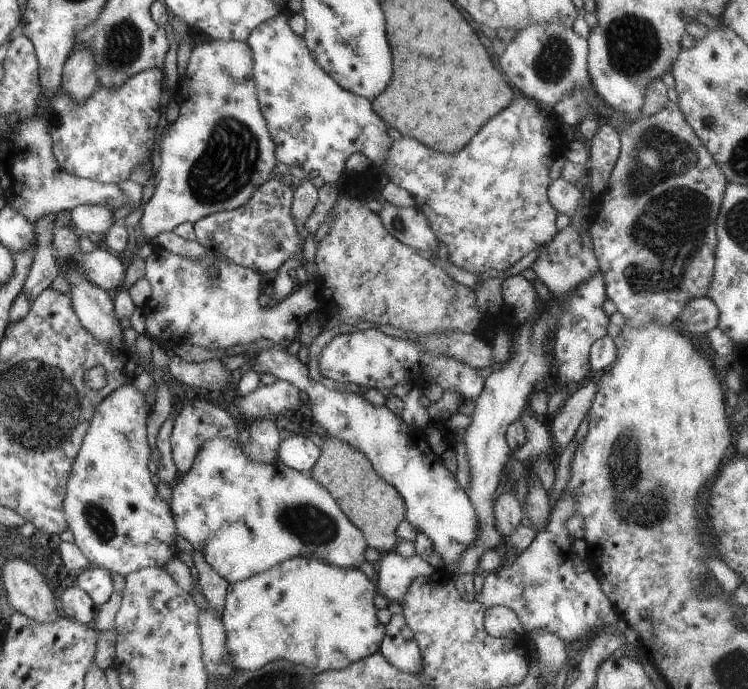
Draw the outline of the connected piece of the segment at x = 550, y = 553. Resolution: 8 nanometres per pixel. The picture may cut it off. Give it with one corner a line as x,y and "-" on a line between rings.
563,489
549,513
545,528
536,532
533,541
519,552
510,566
501,565
484,574
484,582
481,590
475,594
474,601
484,609
493,605
510,608
517,614
517,620
525,632
547,630
565,643
589,638
606,625
617,623
618,616
592,571
588,569
575,574
573,570
571,547
567,540
569,534
565,528
565,520
573,515
575,502
571,494

